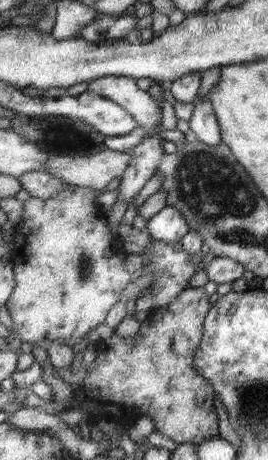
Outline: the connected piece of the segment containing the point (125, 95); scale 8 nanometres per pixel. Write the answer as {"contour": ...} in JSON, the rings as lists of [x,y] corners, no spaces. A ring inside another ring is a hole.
{"contour":[[[105,76],[89,81],[88,92],[99,93],[122,105],[140,126],[154,123],[162,118],[162,108],[145,90],[136,85],[137,79],[130,76]]]}

